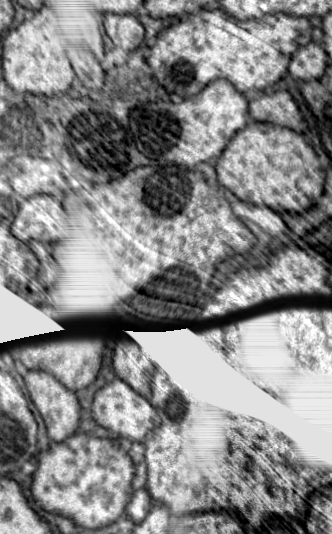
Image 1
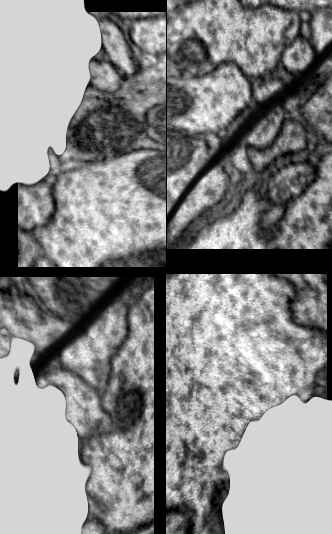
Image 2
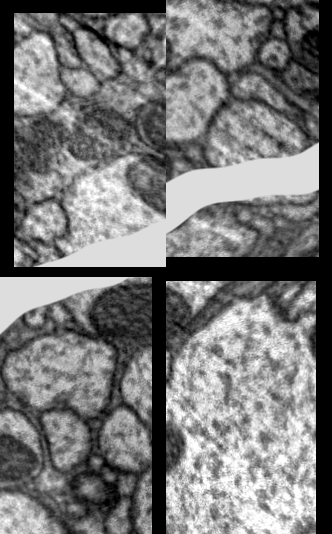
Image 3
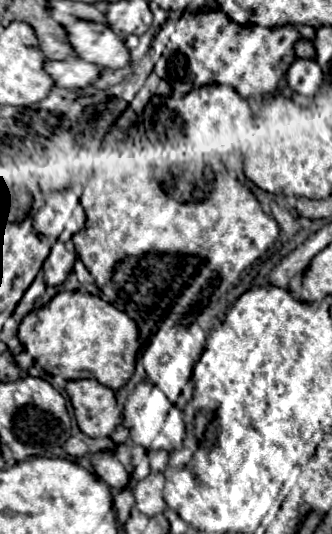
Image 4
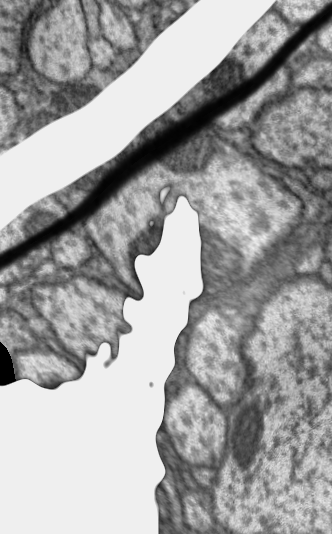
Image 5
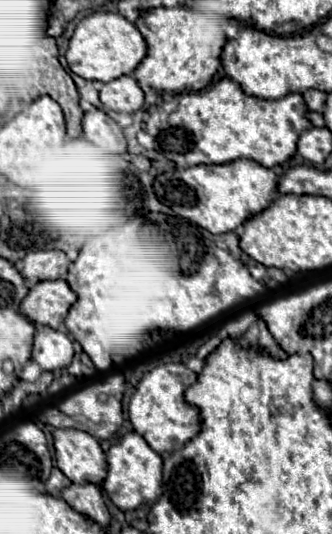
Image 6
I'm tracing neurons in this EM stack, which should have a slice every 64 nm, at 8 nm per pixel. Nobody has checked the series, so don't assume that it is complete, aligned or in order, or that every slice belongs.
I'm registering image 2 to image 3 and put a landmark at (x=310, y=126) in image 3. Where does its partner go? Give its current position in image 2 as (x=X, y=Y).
(x=297, y=104)

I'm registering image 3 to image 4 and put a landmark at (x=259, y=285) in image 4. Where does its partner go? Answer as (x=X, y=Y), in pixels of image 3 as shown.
(x=231, y=312)

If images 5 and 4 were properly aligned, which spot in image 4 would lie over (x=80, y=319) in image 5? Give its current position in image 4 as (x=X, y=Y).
(x=60, y=337)

